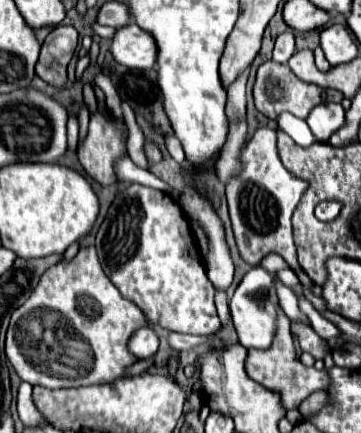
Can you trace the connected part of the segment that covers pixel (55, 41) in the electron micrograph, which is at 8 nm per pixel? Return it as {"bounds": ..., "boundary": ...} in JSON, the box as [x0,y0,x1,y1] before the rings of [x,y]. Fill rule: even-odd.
{"bounds":[35,26,77,88],"boundary":[[[55,26],[41,46],[35,74],[49,86],[63,88],[67,84],[67,64],[77,48],[77,30],[73,26]]]}

